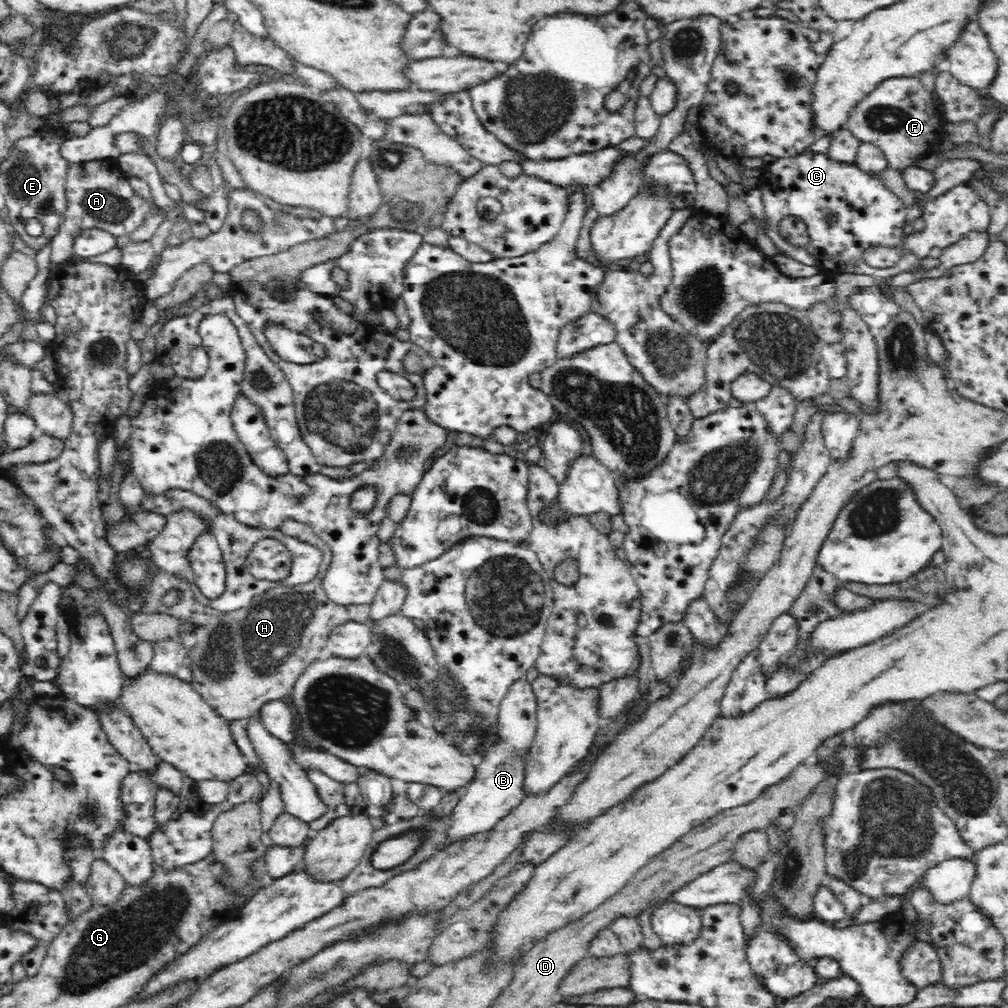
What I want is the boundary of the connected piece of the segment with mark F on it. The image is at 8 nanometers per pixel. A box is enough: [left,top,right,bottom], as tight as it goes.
[844,76,943,171]

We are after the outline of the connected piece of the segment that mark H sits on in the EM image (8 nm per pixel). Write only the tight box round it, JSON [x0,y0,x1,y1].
[142,519,371,721]

